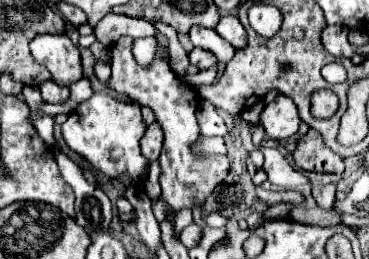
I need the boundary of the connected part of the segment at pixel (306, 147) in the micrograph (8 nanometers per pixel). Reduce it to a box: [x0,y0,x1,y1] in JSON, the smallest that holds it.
[294,129,344,173]

